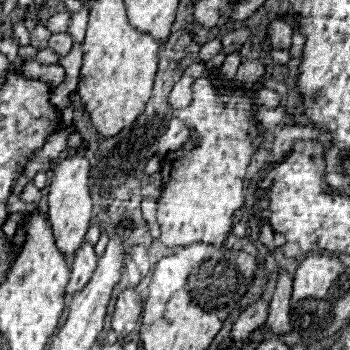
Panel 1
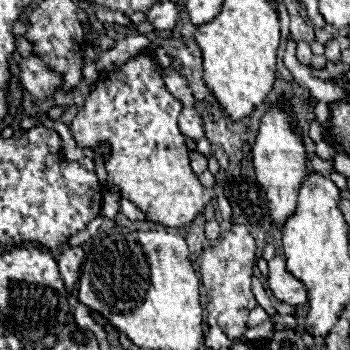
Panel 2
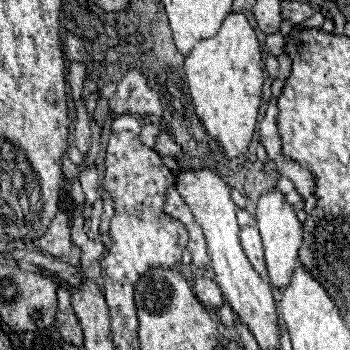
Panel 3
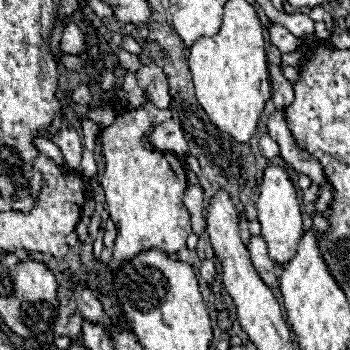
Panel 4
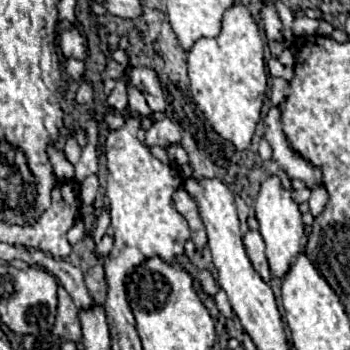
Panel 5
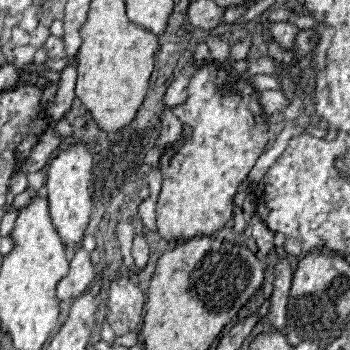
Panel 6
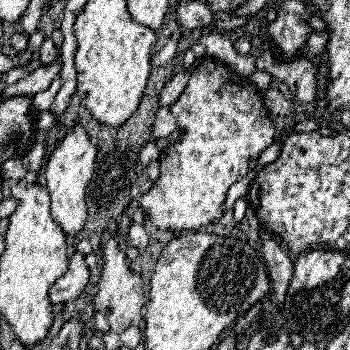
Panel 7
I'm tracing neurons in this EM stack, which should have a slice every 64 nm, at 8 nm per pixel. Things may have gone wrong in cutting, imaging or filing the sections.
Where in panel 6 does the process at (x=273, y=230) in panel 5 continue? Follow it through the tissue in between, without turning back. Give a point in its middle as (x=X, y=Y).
(x=67, y=175)

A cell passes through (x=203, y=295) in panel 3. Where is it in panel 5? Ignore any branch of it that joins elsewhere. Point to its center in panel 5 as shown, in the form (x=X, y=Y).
(x=207, y=280)

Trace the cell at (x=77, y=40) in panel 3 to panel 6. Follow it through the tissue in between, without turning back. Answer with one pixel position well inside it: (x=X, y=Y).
(x=283, y=32)

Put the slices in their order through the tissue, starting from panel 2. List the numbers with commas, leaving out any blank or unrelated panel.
2, 7, 6, 1, 4, 5, 3

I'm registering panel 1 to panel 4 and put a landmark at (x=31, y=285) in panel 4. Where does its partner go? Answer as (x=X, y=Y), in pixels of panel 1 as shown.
(x=318, y=285)

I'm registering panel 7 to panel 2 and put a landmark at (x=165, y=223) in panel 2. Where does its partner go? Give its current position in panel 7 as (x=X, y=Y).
(x=184, y=223)

